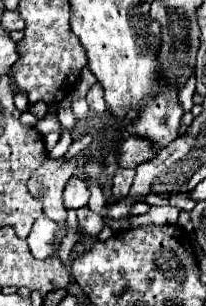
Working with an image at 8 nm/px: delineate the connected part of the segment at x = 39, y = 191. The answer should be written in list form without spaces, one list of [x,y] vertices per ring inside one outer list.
[[[49,155],[43,163],[31,173],[27,187],[35,199],[41,199],[45,207],[45,215],[55,219],[55,223],[63,225],[67,219],[67,209],[63,205],[63,187],[67,179],[71,179],[73,169],[77,167],[77,159],[51,159]]]

